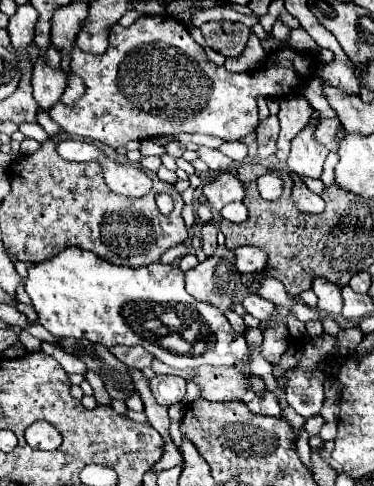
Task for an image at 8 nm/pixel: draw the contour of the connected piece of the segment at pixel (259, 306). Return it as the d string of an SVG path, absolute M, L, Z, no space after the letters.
M250 293L250 295L242 297L240 303L242 303L244 309L246 309L250 315L254 315L256 319L260 319L260 321L270 321L270 319L272 319L274 305L272 305L270 301L266 301L266 299L262 299L262 297Z

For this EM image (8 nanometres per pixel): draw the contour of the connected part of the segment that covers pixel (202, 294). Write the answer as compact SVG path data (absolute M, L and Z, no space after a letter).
M218 245L214 255L186 271L186 291L198 301L220 307L220 311L232 307L238 283L240 273L234 267L234 249L228 245Z

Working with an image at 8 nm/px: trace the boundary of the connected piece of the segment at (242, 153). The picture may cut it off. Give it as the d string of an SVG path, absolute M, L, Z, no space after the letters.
M226 141L226 143L220 145L220 151L222 151L226 157L230 157L230 159L234 159L234 161L238 161L238 163L248 157L248 147L246 147L246 143L242 143L242 141Z

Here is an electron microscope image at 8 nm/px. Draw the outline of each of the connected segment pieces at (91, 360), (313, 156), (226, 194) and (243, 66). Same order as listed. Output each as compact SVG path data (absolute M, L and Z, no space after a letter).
M58 339L58 343L60 349L82 359L90 371L96 371L102 377L112 399L126 401L136 393L130 369L100 343L86 343L86 339Z
M320 119L308 123L308 127L304 127L292 139L292 149L290 149L290 155L286 161L288 171L306 175L306 177L320 177L328 151L326 151L326 147L322 147L322 143L318 143L314 139L314 131L316 131L318 123L320 123Z
M222 173L218 179L214 179L212 183L208 183L204 187L204 197L208 199L208 203L214 209L220 211L224 205L228 205L232 201L244 201L246 189L242 187L242 183L236 175Z
M250 33L242 57L234 59L234 63L226 63L224 67L226 67L228 71L238 73L238 71L246 71L246 69L250 69L250 67L254 67L254 65L262 65L264 61L266 61L266 53L264 53L264 49L262 49L262 45L260 45L260 39L258 39L254 33Z

